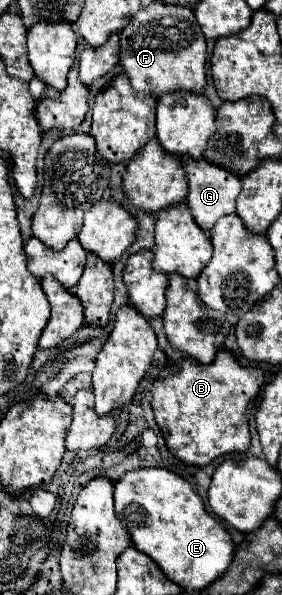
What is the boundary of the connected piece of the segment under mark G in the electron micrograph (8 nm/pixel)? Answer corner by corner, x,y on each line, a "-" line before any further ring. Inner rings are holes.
200,157
200,161
196,161
196,165
184,165
184,169
188,171
188,207
196,219
196,223
204,229
210,231
212,225
228,215
234,213
236,209
236,197
242,189
242,181
238,177
232,177
232,173
224,173
224,169
220,169
218,165
208,165
208,161
204,161
204,157

